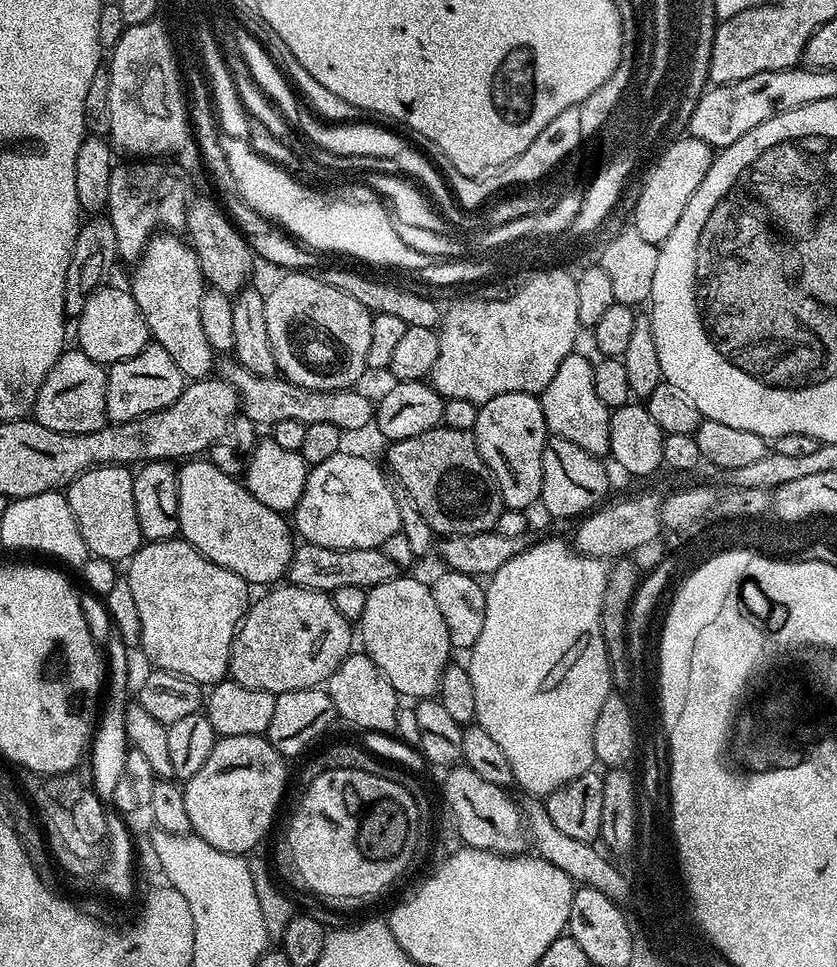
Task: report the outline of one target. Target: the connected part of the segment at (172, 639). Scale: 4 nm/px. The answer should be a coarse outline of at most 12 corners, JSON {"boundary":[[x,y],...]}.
{"boundary":[[183,538],[126,579],[139,647],[201,686],[228,676],[250,585]]}

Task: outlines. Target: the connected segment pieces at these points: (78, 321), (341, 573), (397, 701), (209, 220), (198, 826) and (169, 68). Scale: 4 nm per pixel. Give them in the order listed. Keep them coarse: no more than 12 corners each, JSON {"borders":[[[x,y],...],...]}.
{"borders":[[[127,287],[97,288],[75,317],[86,358],[105,366],[150,343]],[[300,542],[289,584],[331,593],[373,588],[398,574],[383,547]],[[356,650],[326,685],[337,717],[368,732],[396,727],[401,697]],[[193,199],[184,228],[205,281],[249,283],[248,239],[212,200]],[[222,736],[183,781],[195,835],[251,853],[284,796],[264,736]],[[127,25],[110,52],[110,132],[124,158],[192,136],[171,37]]]}

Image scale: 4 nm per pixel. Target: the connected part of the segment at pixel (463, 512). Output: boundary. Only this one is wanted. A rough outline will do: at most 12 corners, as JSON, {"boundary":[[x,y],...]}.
{"boundary":[[472,432],[391,441],[387,471],[437,537],[495,529],[504,499]]}

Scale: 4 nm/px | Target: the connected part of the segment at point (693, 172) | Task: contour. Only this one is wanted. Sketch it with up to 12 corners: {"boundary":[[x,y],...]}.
{"boundary":[[672,142],[630,218],[646,242],[670,238],[713,148]]}

